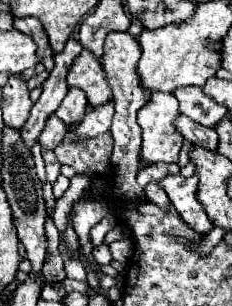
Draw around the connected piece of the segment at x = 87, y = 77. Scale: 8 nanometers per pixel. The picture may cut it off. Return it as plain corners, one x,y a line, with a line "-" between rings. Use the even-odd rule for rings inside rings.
83,49
75,59
71,67
71,75
67,75
67,83
83,89
87,93
91,107
97,107
99,103
107,103
113,97
103,67
89,49

